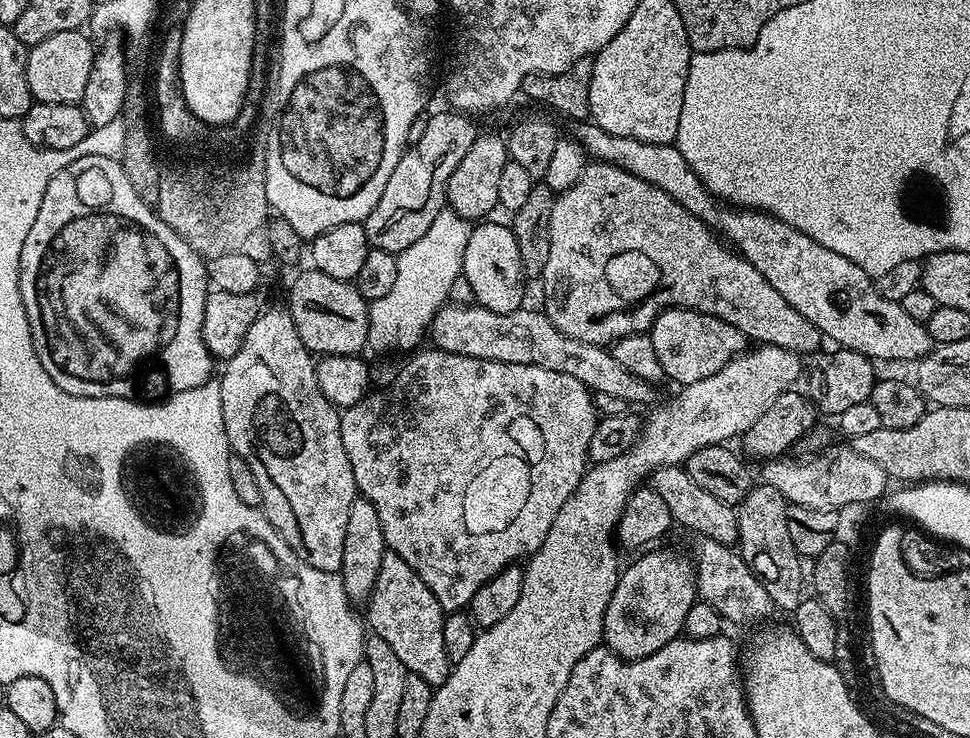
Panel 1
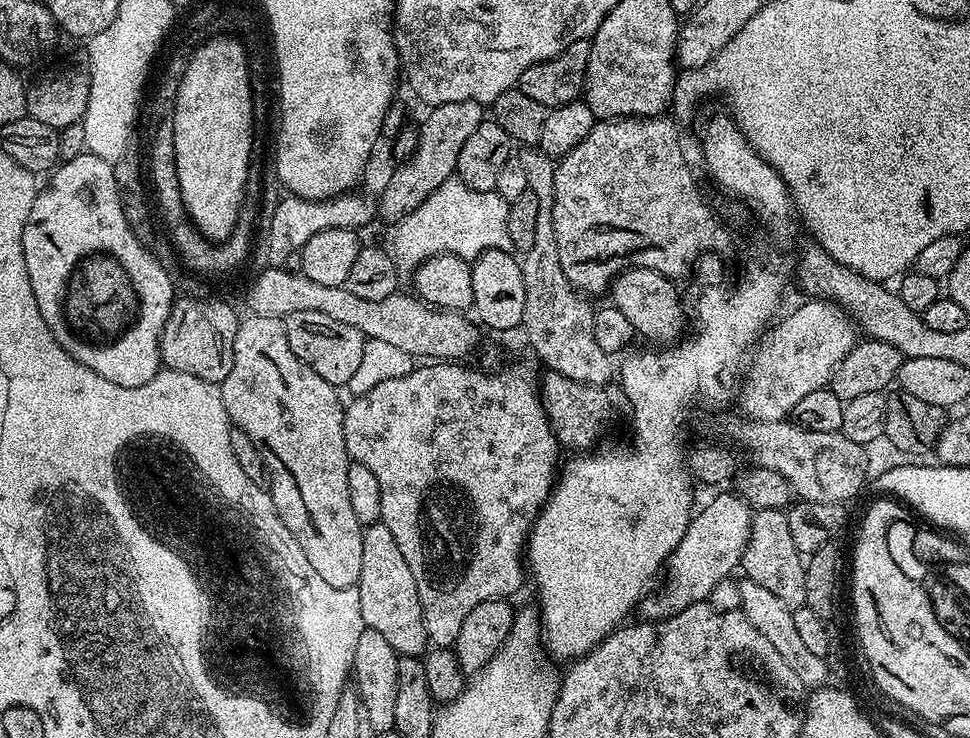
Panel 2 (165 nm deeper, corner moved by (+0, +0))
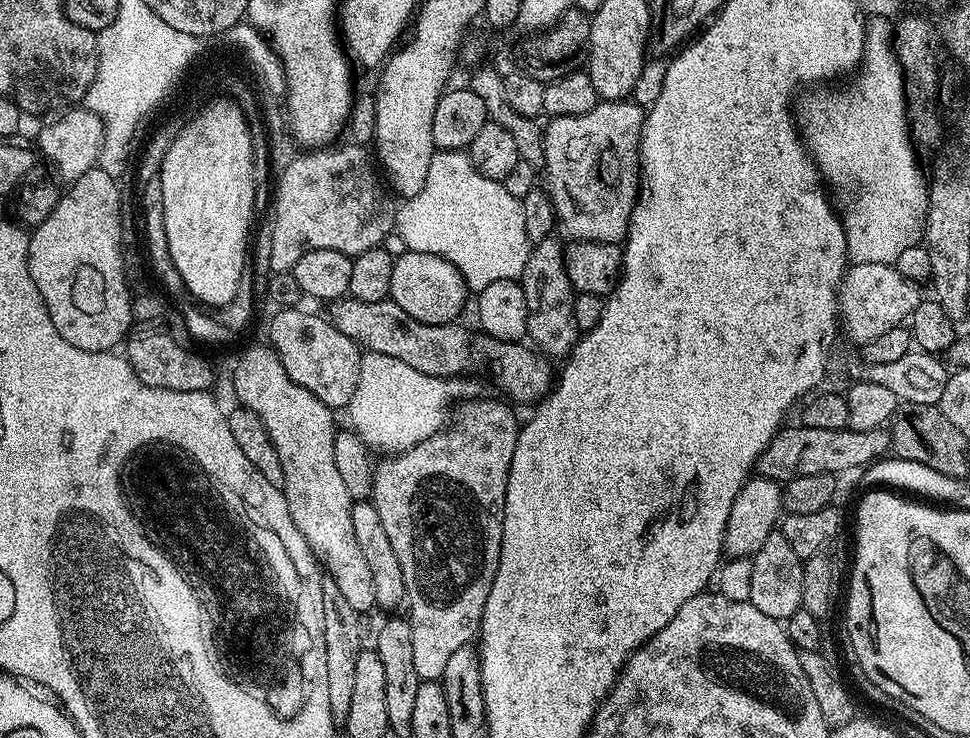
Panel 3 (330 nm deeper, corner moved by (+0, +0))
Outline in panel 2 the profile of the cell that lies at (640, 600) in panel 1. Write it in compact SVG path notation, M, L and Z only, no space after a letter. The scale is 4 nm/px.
M724 491L728 492L714 497L700 513L697 511L689 519L686 534L682 534L682 542L678 542L666 561L669 572L664 589L657 596L649 595L643 601L645 621L665 620L686 606L707 601L710 590L714 590L718 582L729 579L735 568L737 571L741 567L746 542L750 538L753 511L735 491Z

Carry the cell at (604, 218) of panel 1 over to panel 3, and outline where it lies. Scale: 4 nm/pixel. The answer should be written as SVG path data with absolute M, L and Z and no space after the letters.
M631 99L605 100L596 104L586 114L581 116L554 116L543 125L544 163L542 172L548 175L547 191L550 193L556 207L556 218L561 229L569 232L572 240L589 240L590 242L606 242L607 244L620 244L628 234L628 223L632 217L632 207L636 205L636 193L640 190L640 135L646 112L639 104Z

